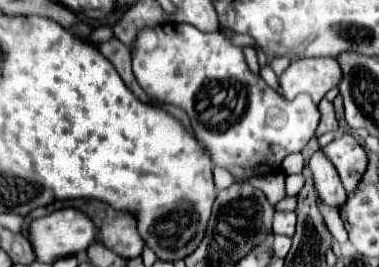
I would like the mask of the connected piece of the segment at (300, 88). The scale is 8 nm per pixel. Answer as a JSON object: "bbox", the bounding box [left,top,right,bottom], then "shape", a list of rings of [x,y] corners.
{"bbox":[279,57,343,103],"shape":[[[307,57],[293,61],[279,77],[279,83],[281,95],[287,99],[307,93],[315,103],[319,103],[327,91],[341,83],[341,79],[343,71],[335,57]]]}

